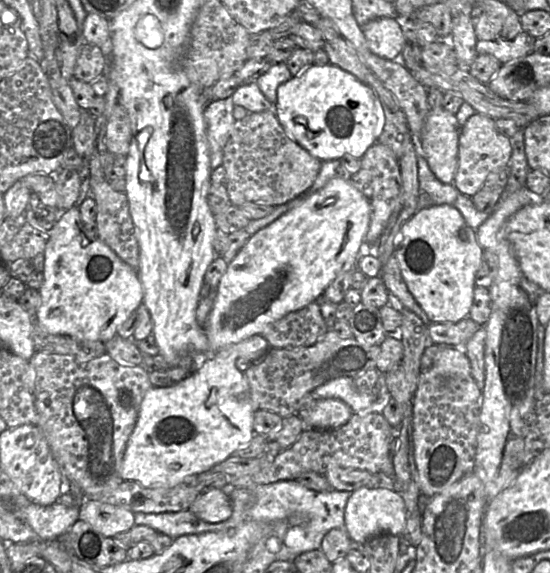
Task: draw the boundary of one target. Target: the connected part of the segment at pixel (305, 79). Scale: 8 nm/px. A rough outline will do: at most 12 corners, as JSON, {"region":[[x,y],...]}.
{"region":[[311,64],[277,89],[286,134],[361,159],[384,112],[355,75]]}

